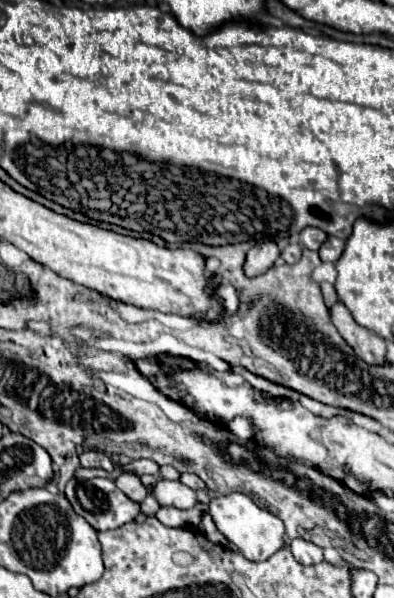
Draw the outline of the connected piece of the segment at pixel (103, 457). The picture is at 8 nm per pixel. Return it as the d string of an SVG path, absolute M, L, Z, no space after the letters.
M87 450L79 456L83 468L103 468L107 472L113 472L113 462L107 454L101 454L99 450Z

